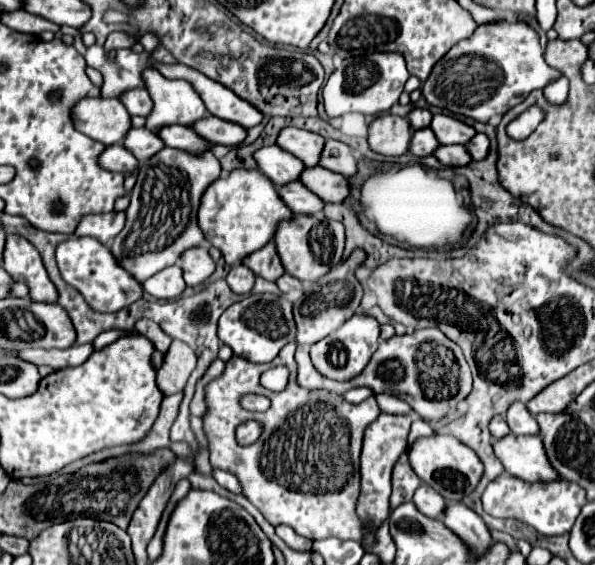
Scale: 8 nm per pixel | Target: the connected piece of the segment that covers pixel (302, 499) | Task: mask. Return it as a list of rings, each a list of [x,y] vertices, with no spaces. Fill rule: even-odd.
[[[295,343],[285,345],[275,357],[275,361],[267,365],[255,365],[251,361],[245,361],[241,357],[231,357],[227,361],[225,373],[211,381],[207,385],[207,417],[205,421],[205,435],[209,439],[209,453],[211,453],[211,467],[213,469],[223,469],[233,473],[241,485],[245,497],[261,511],[261,515],[271,523],[271,525],[289,525],[293,527],[301,537],[317,541],[317,539],[327,539],[327,537],[337,537],[337,539],[353,539],[361,541],[369,533],[369,525],[359,519],[355,513],[357,509],[357,499],[359,499],[359,485],[361,485],[361,473],[359,473],[359,453],[361,453],[361,441],[363,433],[369,423],[373,423],[379,417],[379,405],[375,397],[365,399],[359,405],[347,403],[341,395],[331,395],[331,393],[319,393],[317,389],[303,389],[297,383],[297,363],[295,363]],[[277,365],[287,365],[291,371],[289,377],[289,387],[281,393],[269,391],[261,387],[259,377],[263,371],[277,367]],[[243,395],[265,395],[271,399],[271,407],[265,413],[251,413],[241,407],[241,397]],[[257,419],[265,425],[263,435],[259,437],[257,443],[249,447],[241,447],[235,441],[235,429],[239,423]]]

